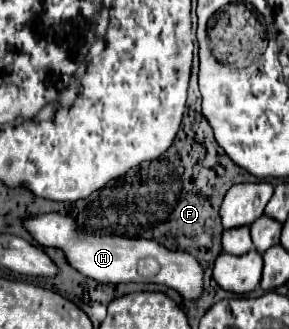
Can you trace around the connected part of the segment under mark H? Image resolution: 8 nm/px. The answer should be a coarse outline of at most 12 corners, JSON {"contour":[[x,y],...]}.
{"contour":[[68,215],[24,221],[100,283],[158,283],[186,299],[202,267],[150,239],[78,233]]}

